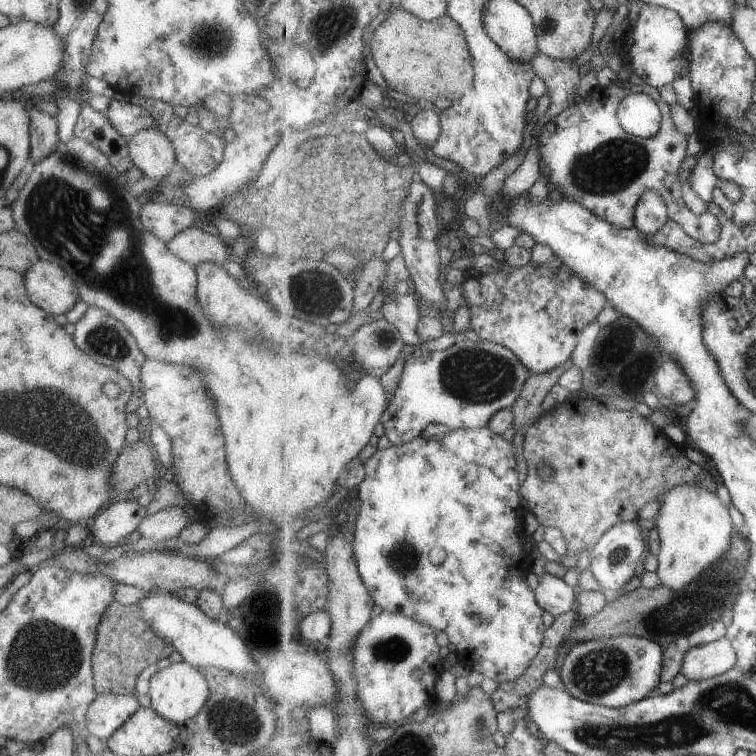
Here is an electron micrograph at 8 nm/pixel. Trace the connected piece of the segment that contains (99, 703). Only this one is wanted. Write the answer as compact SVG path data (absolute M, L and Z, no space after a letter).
M98 694L86 711L90 735L100 738L104 744L135 711L139 709L135 694Z

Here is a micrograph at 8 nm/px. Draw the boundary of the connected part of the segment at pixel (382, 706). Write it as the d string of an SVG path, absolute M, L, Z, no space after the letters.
M383 613L368 626L364 632L358 636L356 646L354 646L354 672L358 678L358 688L360 688L360 700L364 702L368 714L374 718L375 722L404 722L410 719L412 714L424 706L428 706L438 701L438 680L444 670L444 660L440 654L440 644L436 637L438 633L432 626L418 622L416 618L407 617L401 614Z

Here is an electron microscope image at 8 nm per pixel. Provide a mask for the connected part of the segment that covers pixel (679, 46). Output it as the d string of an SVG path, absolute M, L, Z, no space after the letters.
M644 3L640 20L636 28L629 32L624 28L619 34L624 52L633 57L636 73L648 84L661 89L667 84L676 82L684 70L691 70L692 51L689 41L689 30L685 18L677 10L660 5Z

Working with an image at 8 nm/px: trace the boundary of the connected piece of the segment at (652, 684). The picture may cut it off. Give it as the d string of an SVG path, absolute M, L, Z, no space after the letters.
M636 635L578 642L571 647L561 668L563 686L582 700L610 708L626 708L655 694L666 668L665 650L661 643Z

